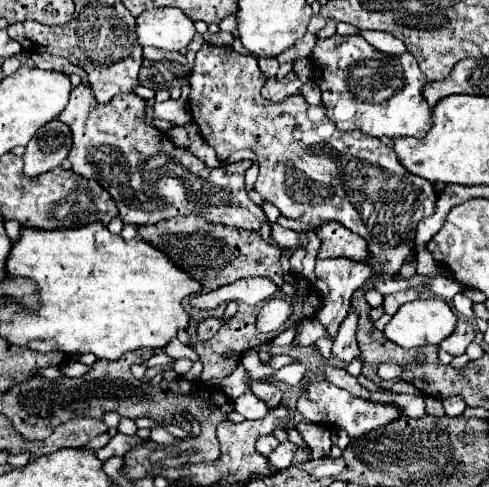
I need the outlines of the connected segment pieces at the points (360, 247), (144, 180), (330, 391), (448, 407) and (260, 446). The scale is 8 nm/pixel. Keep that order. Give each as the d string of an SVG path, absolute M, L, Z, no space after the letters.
M325 221L315 229L317 237L321 239L319 259L329 257L349 257L353 261L363 261L367 257L367 243L351 233L347 227L339 225L337 221Z
M79 85L71 91L69 103L59 115L59 121L67 123L73 133L73 149L69 153L69 161L73 163L73 171L99 181L113 201L119 207L119 215L123 223L135 223L135 225L155 225L163 219L175 217L175 215L189 215L197 213L209 223L219 223L219 225L229 225L245 231L259 231L263 223L267 223L267 217L259 205L255 205L245 187L243 187L243 177L247 167L251 167L251 161L239 161L231 163L227 167L217 167L209 169L203 161L199 161L195 155L189 153L189 149L175 147L165 133L159 129L147 125L143 119L143 109L146 107L146 101L137 97L135 93L117 97L115 101L109 101L107 105L97 105L91 87Z
M311 373L311 385L307 387L305 395L297 401L299 413L313 423L321 423L329 427L331 431L345 431L351 439L357 439L365 433L371 433L375 429L381 429L389 425L391 421L397 421L403 417L401 409L395 403L375 403L371 399L361 399L361 397L351 397L349 391L331 385L325 379L317 379L317 375Z
M453 395L453 397L443 399L443 407L445 407L445 413L447 413L449 417L457 417L457 415L461 415L461 413L463 413L463 409L465 409L467 405L465 405L463 397Z
M267 435L267 437L259 437L257 441L257 451L263 455L263 457L269 457L271 451L279 445L279 441L273 437L273 435Z

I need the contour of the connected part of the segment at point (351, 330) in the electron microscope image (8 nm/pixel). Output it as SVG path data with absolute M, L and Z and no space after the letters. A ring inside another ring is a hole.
M349 311L347 317L343 319L343 323L339 325L339 333L335 337L335 343L333 343L333 355L341 361L351 361L359 355L359 345L357 345L357 319L359 315L355 311Z

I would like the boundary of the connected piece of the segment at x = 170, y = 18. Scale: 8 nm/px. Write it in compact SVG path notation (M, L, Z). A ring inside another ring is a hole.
M175 7L147 9L137 17L137 41L141 47L181 51L195 35L193 21Z

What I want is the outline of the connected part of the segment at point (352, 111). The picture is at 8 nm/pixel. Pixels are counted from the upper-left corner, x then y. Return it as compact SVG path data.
M333 35L329 39L317 39L317 45L313 49L313 55L311 55L311 61L315 65L315 73L313 73L313 81L319 85L321 89L321 95L323 95L323 105L327 107L327 117L337 125L339 131L355 131L359 129L361 133L369 135L369 137L389 137L389 139L395 139L395 137L405 137L405 135L411 135L411 137L417 137L417 139L423 139L425 133L431 129L433 125L433 113L431 113L431 107L427 105L425 97L423 97L423 89L431 83L425 79L423 71L419 69L415 57L411 53L401 53L401 55L387 55L387 53L381 53L377 51L375 47L371 47L361 35Z

